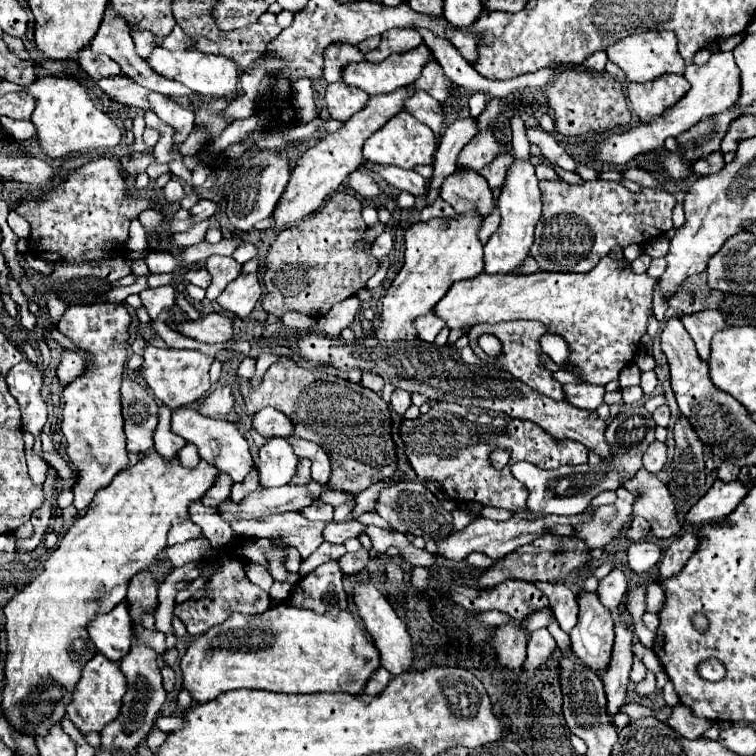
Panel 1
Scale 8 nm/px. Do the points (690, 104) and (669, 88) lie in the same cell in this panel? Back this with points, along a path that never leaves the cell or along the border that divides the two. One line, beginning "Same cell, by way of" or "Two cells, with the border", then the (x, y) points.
Two cells, with the border (642, 122), (650, 124), (655, 117), (663, 116), (687, 94), (687, 91), (691, 89), (691, 84), (685, 79), (684, 75)

